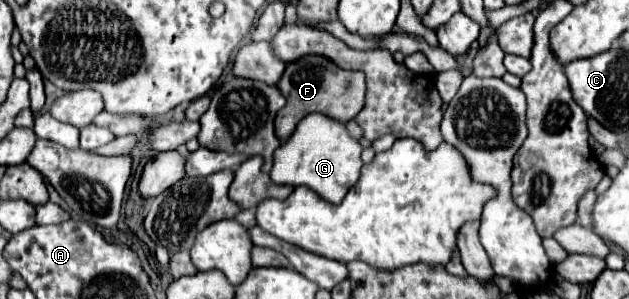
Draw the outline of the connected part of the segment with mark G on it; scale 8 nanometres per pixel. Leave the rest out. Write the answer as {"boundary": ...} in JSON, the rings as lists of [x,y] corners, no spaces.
{"boundary":[[[321,113],[307,115],[299,121],[293,135],[277,149],[275,163],[271,169],[271,181],[283,183],[283,185],[305,185],[313,189],[317,195],[331,203],[341,203],[345,193],[357,183],[361,177],[361,159],[363,147],[357,139],[353,139],[345,125],[339,121],[331,121],[331,117],[325,117]]]}

